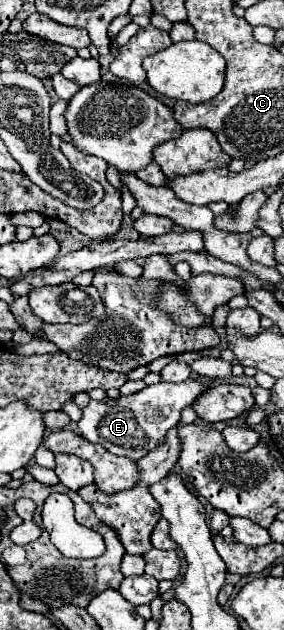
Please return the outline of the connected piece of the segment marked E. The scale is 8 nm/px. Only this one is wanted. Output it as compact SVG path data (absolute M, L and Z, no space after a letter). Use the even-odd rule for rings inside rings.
M187 379L185 383L157 383L157 385L149 385L143 391L135 393L135 395L123 395L119 399L105 399L105 401L91 401L87 409L83 409L83 419L77 423L81 429L81 435L91 441L91 443L101 443L107 451L111 451L113 455L121 455L121 457L129 457L133 461L143 459L149 451L157 449L161 443L165 443L167 439L167 431L171 427L175 427L181 419L181 411L189 405L193 405L193 401L197 399L197 395L201 395L205 391L205 387L201 385L201 381L191 381ZM139 429L145 431L145 435L139 435Z

